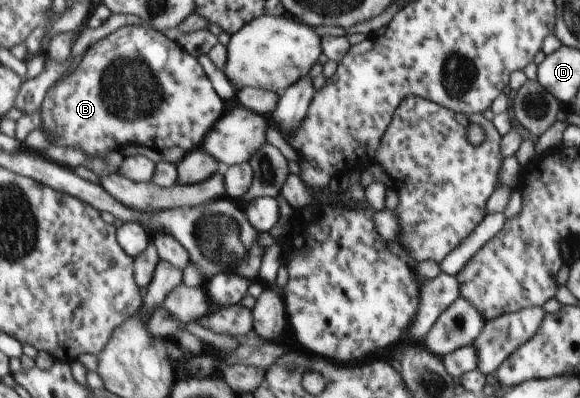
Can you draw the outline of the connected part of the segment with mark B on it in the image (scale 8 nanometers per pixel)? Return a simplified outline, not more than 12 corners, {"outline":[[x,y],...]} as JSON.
{"outline":[[149,24],[87,48],[41,128],[105,158],[196,150],[223,114],[197,58]]}

